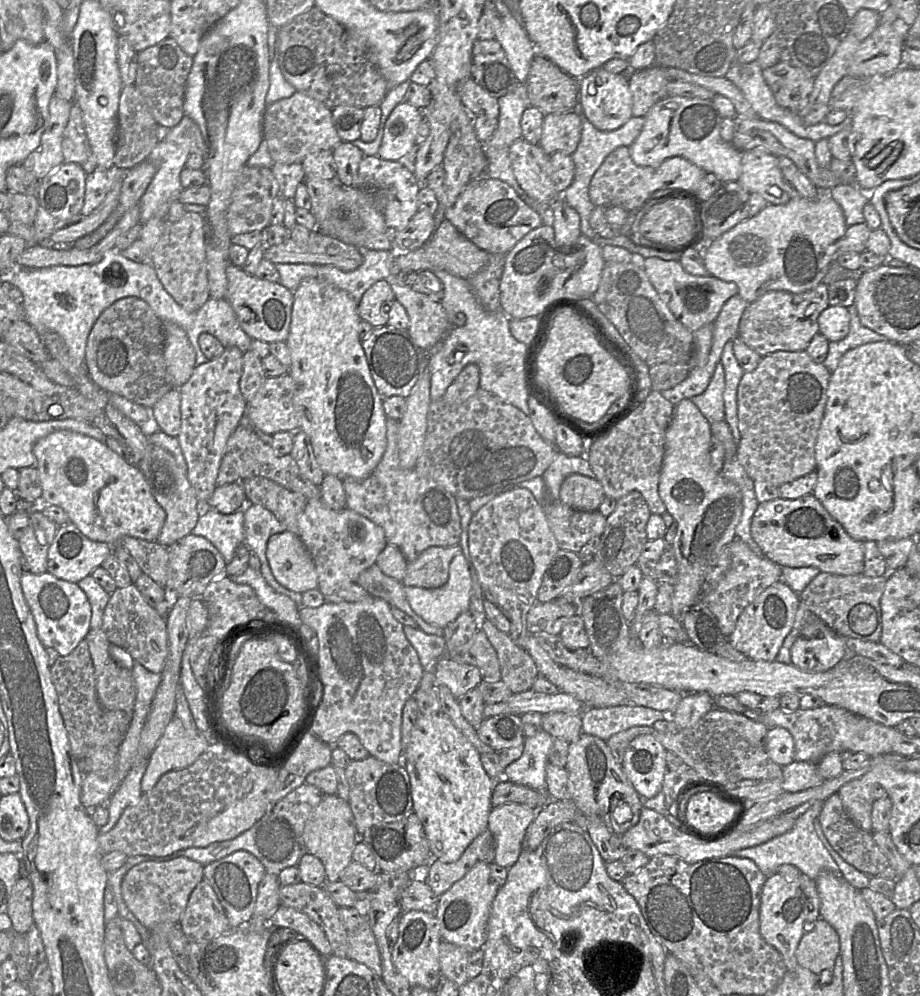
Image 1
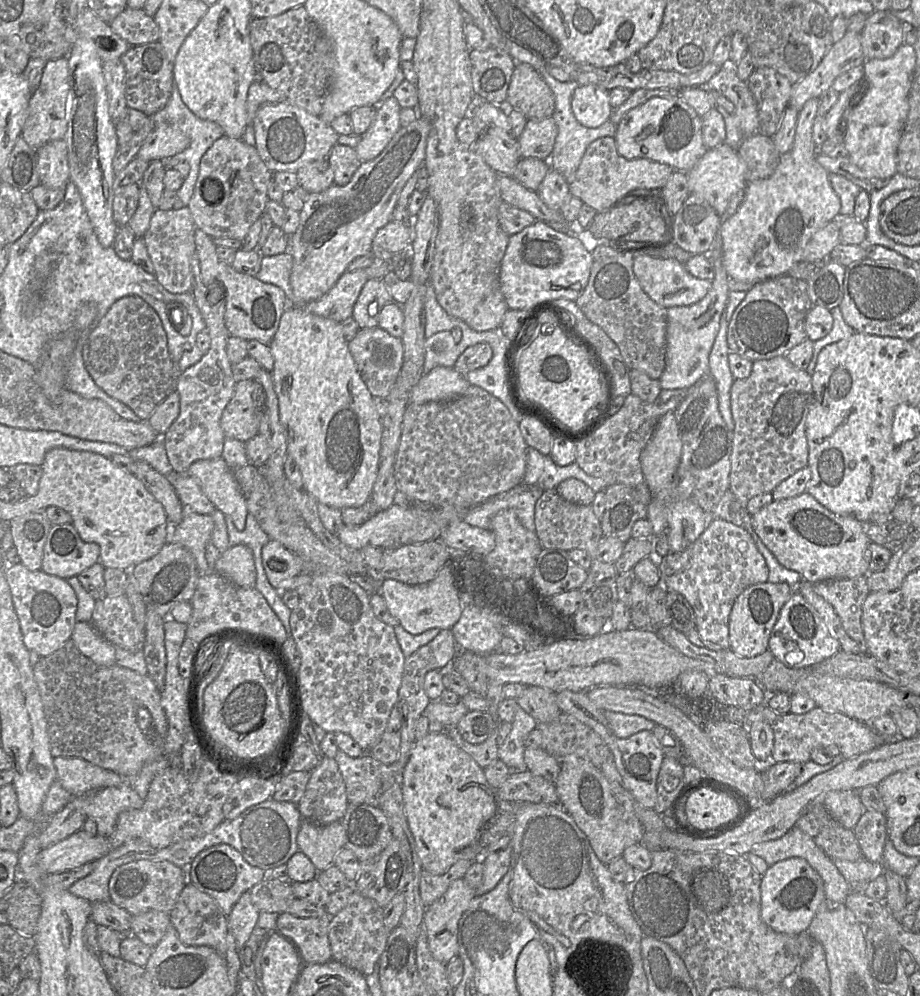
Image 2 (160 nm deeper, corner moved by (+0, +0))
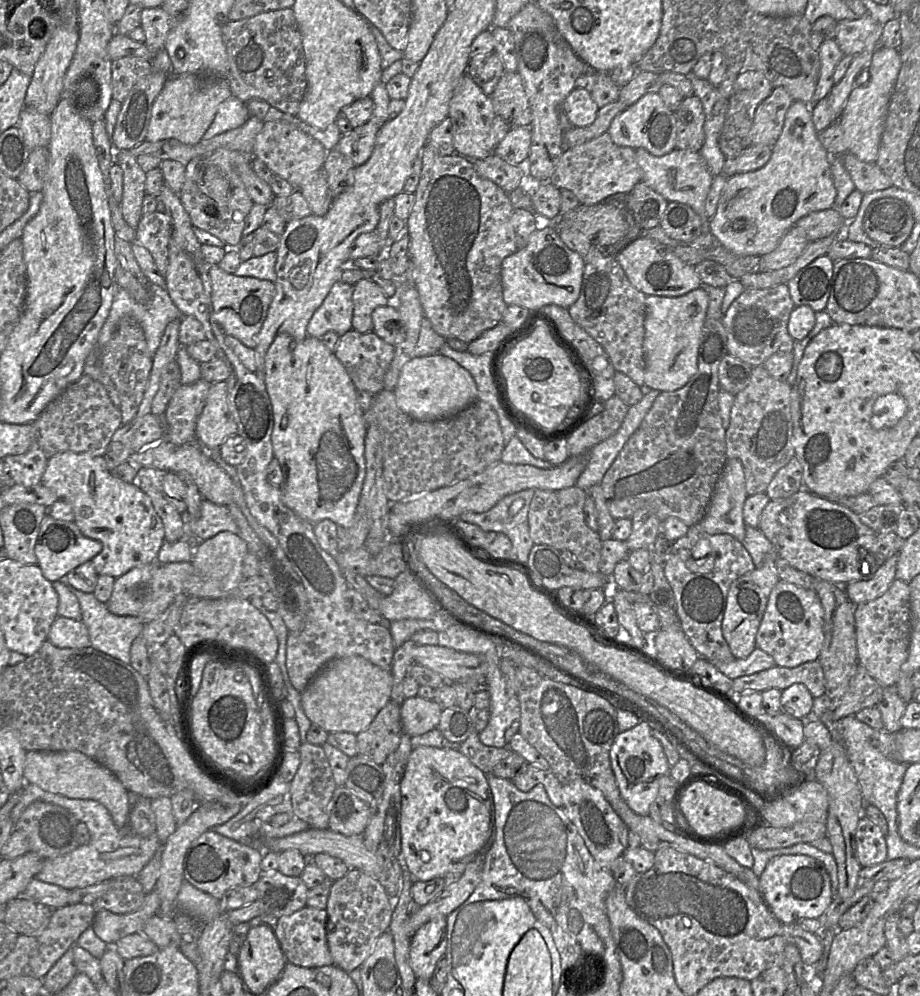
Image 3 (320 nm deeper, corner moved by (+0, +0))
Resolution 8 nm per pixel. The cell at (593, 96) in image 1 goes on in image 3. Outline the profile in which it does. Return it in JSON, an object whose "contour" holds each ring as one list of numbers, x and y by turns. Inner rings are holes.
{"contour":[[575,87,562,103,562,111,573,127,584,127,592,124,599,107,589,91]]}

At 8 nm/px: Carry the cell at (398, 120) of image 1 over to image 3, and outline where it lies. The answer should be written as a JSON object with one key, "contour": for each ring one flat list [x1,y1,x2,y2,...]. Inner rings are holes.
{"contour":[[379,82,371,93,374,111,364,125,354,128,351,132,341,135,335,149,350,158,356,166,364,164,372,155,376,137,389,118,391,98,384,83]]}

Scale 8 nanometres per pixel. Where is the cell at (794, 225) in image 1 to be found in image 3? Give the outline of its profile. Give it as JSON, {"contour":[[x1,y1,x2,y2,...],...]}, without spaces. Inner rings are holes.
{"contour":[[794,100,786,112,782,132,773,145,770,160,762,168,728,177,715,215,709,219,710,232,730,252,738,256,763,256,773,252,784,235,804,216,834,207,837,196,832,174,831,155,818,139,811,106]]}

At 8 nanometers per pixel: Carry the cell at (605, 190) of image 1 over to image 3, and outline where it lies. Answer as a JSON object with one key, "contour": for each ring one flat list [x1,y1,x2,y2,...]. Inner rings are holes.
{"contour":[[608,132,574,147,566,147,549,181,559,189,568,189,581,204,591,205,618,193,629,193,642,181,642,170,635,149,616,145]]}

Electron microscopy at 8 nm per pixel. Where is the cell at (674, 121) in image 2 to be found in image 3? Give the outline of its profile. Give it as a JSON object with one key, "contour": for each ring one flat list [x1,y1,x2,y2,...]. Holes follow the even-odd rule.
{"contour":[[658,93,645,94,621,111,612,120,607,132,616,145,633,149,644,148,655,156,663,156,676,149,676,118,673,110,664,103]]}

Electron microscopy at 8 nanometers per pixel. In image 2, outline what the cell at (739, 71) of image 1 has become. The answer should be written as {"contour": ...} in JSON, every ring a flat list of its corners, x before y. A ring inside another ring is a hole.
{"contour":[[727,62,721,66,705,85,715,98,715,108,724,118,726,137,724,143,738,150,742,142,752,134,758,132,759,119,756,100,748,88,747,81,742,81,737,76,736,65]]}

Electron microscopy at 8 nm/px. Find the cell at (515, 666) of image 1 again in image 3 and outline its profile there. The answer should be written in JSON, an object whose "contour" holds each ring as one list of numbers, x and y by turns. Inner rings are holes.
{"contour":[[473,731,460,744,458,751,485,774,491,773,499,762,506,759,512,753,508,745,504,748,495,748,482,744,477,731]]}

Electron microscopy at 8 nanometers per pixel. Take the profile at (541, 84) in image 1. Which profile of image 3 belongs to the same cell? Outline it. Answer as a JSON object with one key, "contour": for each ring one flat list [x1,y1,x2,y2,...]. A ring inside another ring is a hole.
{"contour":[[505,72,490,95,494,111,511,126,526,126,532,121,528,97,520,74]]}

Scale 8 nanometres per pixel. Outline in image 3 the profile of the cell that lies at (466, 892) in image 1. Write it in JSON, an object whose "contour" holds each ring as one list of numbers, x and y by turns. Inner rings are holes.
{"contour":[[437,916,422,925,410,943,410,966,417,978,429,980,437,962,445,958,447,947,447,916]]}

